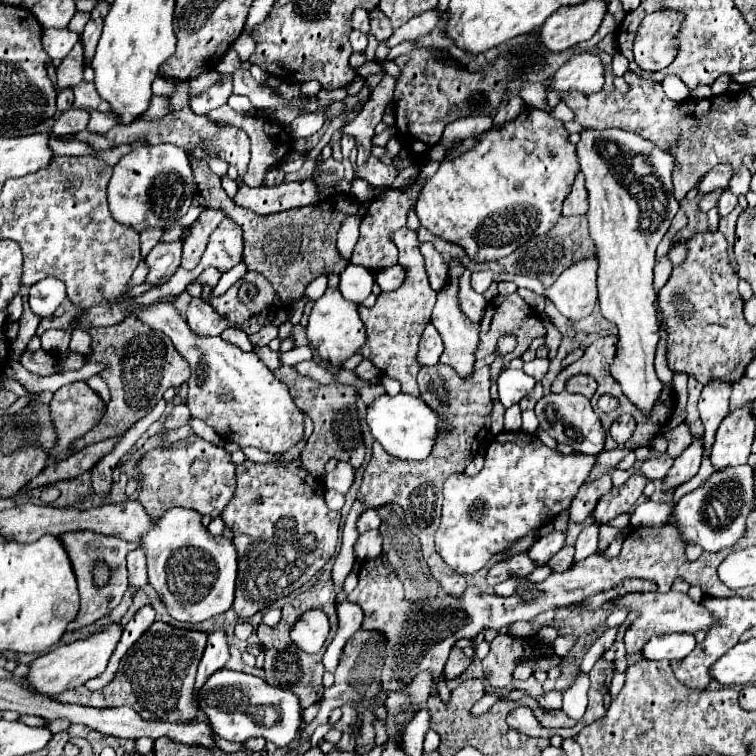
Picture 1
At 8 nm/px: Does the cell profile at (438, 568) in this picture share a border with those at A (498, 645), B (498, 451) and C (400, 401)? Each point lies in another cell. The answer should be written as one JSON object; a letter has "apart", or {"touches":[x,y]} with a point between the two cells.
{"A":"apart","B":{"touches":[438,527]},"C":{"touches":[433,442]}}

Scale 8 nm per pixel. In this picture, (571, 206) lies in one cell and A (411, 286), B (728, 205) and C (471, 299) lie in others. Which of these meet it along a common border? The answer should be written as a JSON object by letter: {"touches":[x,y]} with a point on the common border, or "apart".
{"A":"apart","B":"apart","C":"apart"}

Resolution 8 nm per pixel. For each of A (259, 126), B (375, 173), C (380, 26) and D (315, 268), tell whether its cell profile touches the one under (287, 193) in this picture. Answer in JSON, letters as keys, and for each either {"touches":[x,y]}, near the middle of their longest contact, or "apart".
{"A":{"touches":[252,186]},"B":"apart","C":"apart","D":{"touches":[275,212]}}

